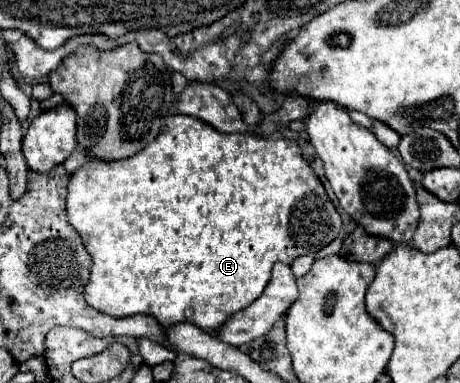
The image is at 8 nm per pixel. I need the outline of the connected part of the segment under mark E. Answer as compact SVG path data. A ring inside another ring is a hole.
M168 115L162 119L160 133L156 139L144 147L140 153L120 159L120 161L106 161L106 159L92 159L90 163L82 165L78 171L70 175L68 183L68 197L66 197L68 221L72 227L78 229L88 253L92 255L92 273L90 283L86 285L86 301L94 309L112 315L112 317L130 317L136 313L146 313L158 319L162 325L172 325L178 321L188 321L202 327L204 331L214 331L222 325L232 313L248 307L260 293L264 291L270 269L276 261L292 263L296 257L306 253L316 253L334 241L342 231L342 219L330 201L324 185L302 157L302 149L296 141L274 139L274 137L256 137L252 133L220 133L206 125L204 121L196 121L196 117L188 115Z

